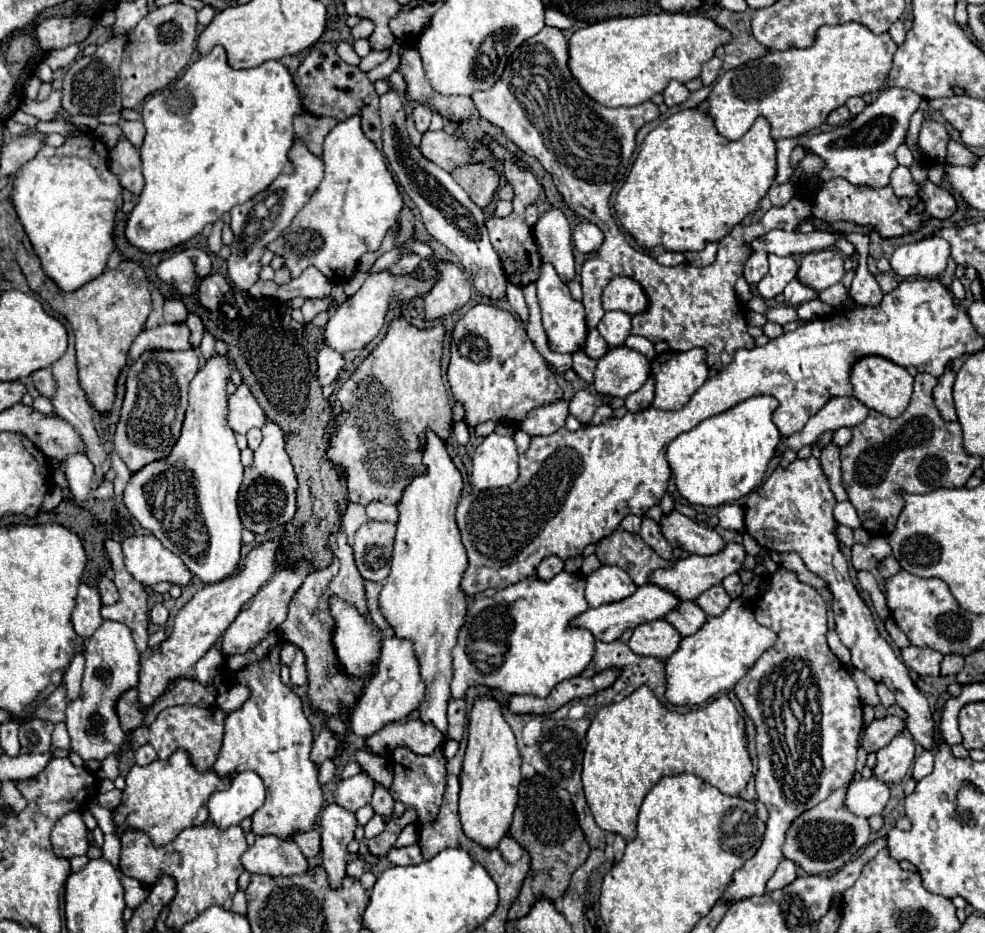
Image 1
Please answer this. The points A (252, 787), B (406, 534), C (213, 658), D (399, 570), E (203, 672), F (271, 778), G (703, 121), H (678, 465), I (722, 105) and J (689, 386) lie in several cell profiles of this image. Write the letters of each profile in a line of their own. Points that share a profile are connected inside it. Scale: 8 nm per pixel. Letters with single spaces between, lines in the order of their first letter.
A
B D
C E
F
G
H
I
J

